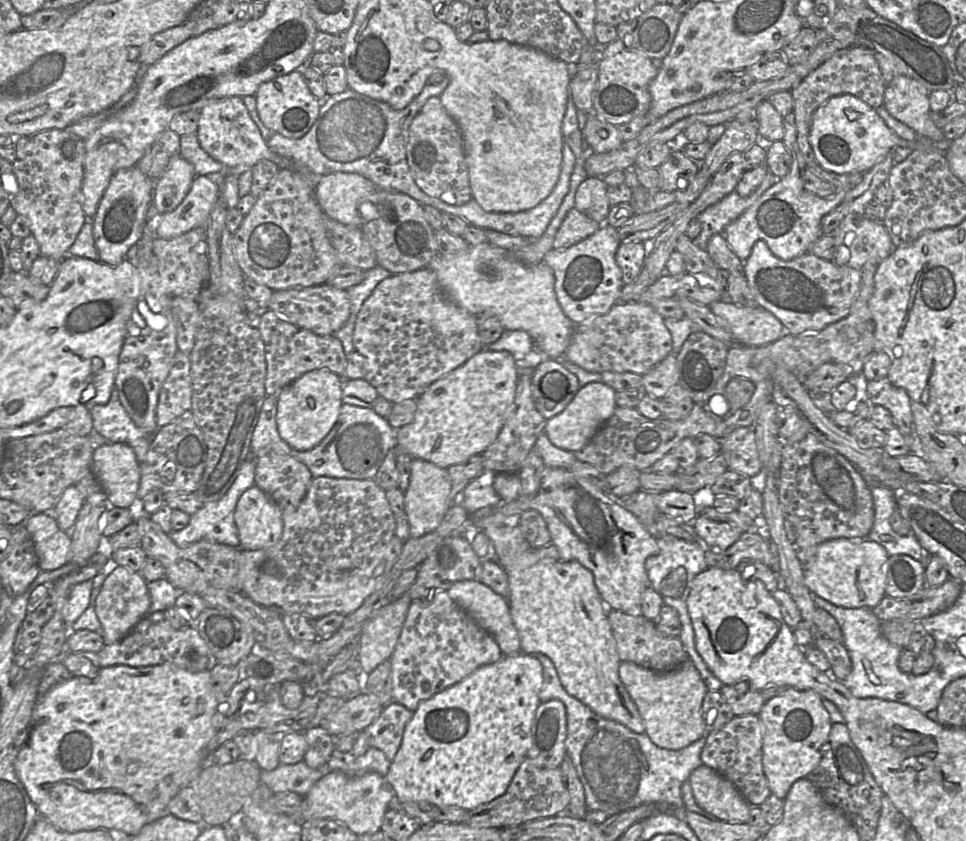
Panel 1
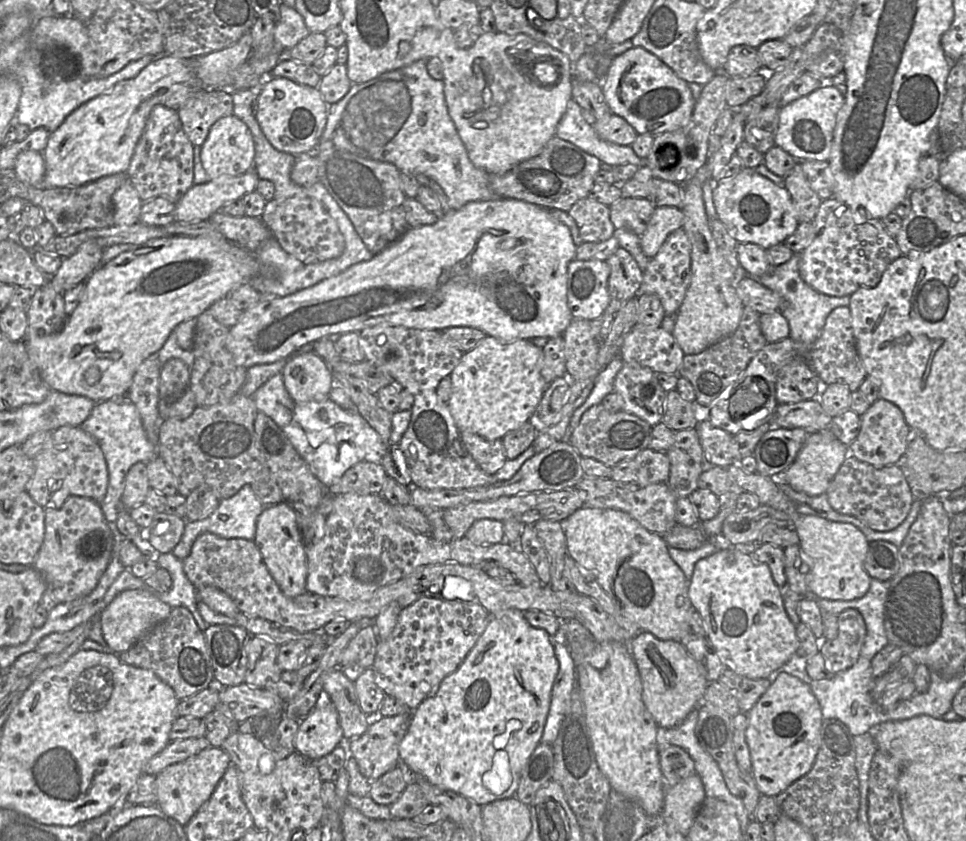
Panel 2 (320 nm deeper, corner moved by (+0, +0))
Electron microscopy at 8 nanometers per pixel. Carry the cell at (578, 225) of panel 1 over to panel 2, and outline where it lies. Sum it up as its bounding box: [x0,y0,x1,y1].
[567,197,615,243]

